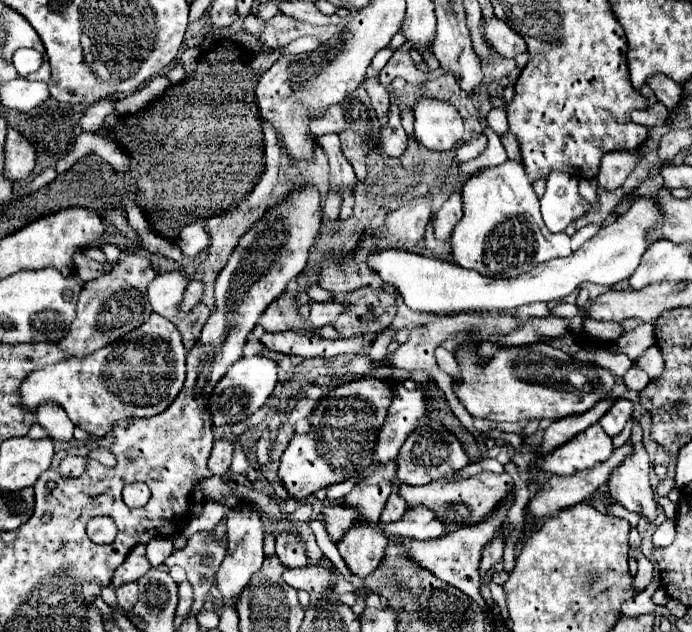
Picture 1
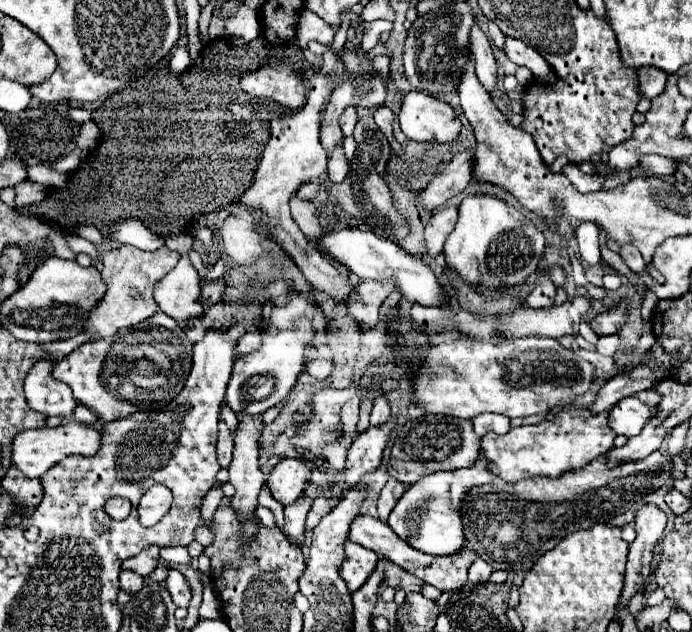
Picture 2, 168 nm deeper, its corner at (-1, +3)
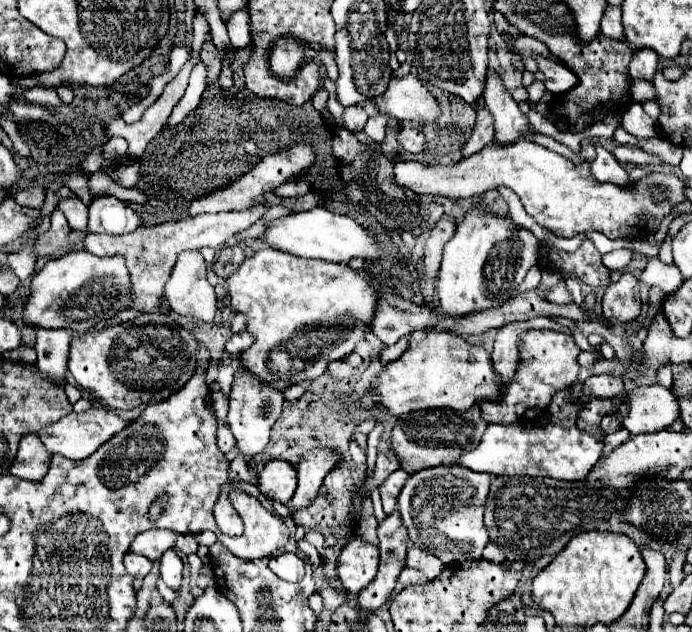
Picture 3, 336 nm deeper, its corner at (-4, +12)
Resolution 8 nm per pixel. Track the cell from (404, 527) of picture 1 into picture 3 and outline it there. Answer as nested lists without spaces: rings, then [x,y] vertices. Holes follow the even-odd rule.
[[[436,466],[416,472],[408,478],[398,498],[398,510],[410,540],[420,550],[434,554],[444,564],[480,560],[484,546],[490,542],[484,524],[484,506],[490,492],[490,476],[468,468]]]

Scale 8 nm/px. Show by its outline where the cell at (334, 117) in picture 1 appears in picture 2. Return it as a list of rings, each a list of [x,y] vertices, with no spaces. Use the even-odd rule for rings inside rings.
[[[347,107],[347,109],[343,111],[343,115],[339,117],[339,125],[343,127],[343,135],[351,135],[355,123],[357,123],[357,113],[355,113],[353,107]]]

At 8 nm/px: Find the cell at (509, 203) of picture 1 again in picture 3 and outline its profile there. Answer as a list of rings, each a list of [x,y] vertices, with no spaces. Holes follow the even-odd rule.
[[[472,208],[456,226],[454,238],[444,248],[440,274],[436,280],[436,294],[442,316],[460,318],[478,310],[496,308],[516,296],[526,272],[538,264],[536,236],[516,226],[510,218]]]

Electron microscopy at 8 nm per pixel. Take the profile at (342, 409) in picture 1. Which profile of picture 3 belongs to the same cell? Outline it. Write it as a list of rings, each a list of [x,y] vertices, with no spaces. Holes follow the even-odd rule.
[[[270,460],[258,474],[258,490],[282,504],[288,504],[296,490],[296,470],[286,460]]]

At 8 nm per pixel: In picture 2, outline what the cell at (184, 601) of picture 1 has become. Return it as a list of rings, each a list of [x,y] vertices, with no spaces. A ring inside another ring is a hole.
[[[171,569],[165,585],[167,585],[167,589],[169,589],[171,597],[173,597],[173,603],[177,607],[187,607],[189,605],[189,601],[191,601],[191,589],[189,589],[189,583],[187,583],[187,579],[185,579],[183,573]]]

